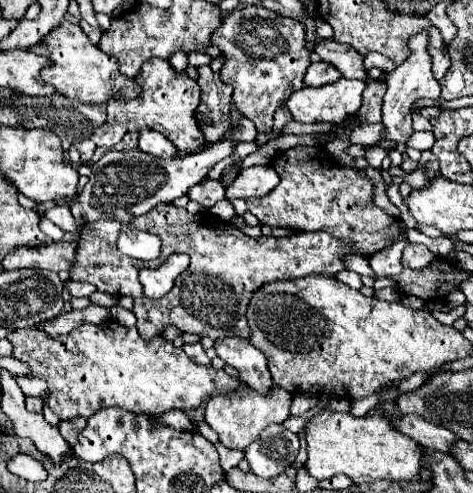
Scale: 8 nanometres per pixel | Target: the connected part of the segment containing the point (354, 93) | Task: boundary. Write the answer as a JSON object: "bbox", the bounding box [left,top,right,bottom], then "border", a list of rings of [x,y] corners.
{"bbox":[281,77,365,123],"border":[[[341,77],[335,83],[327,83],[323,87],[303,87],[295,91],[281,107],[289,109],[295,121],[301,123],[315,123],[315,121],[329,121],[329,123],[343,123],[345,119],[353,117],[361,107],[361,93],[365,89],[365,83],[359,79],[345,79]]]}

